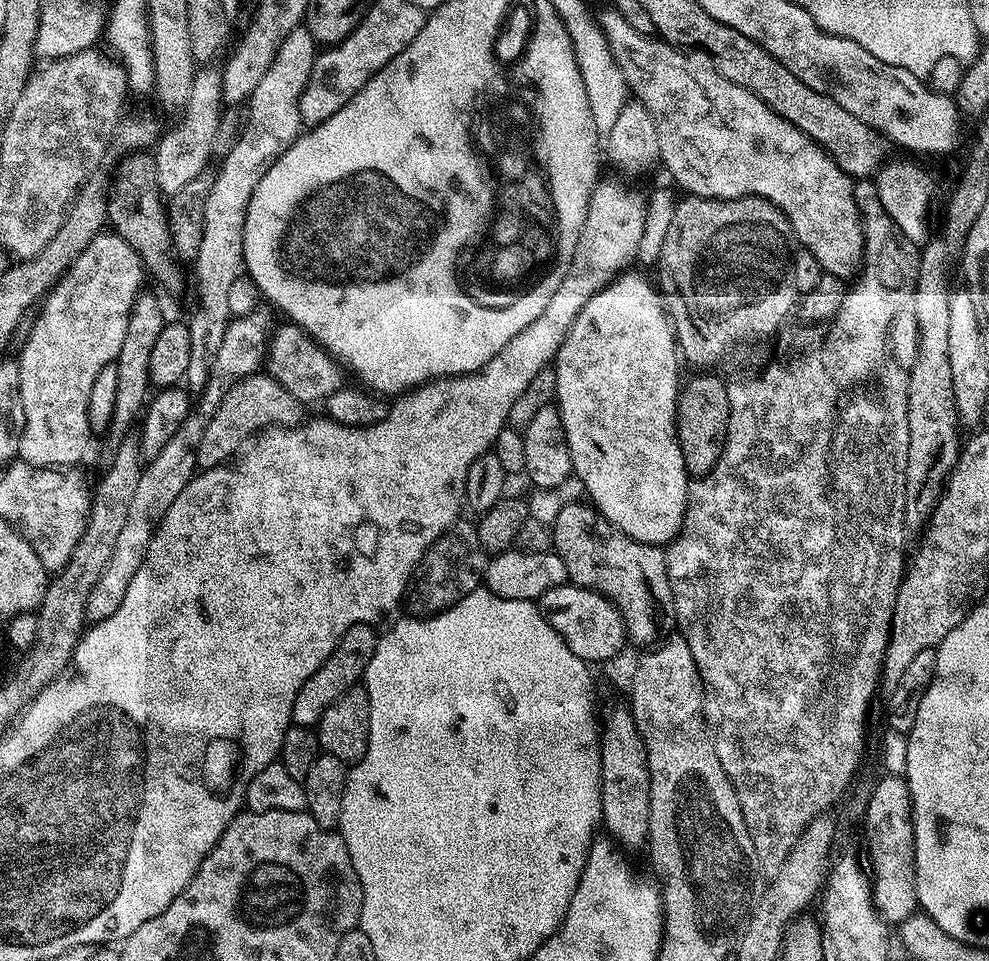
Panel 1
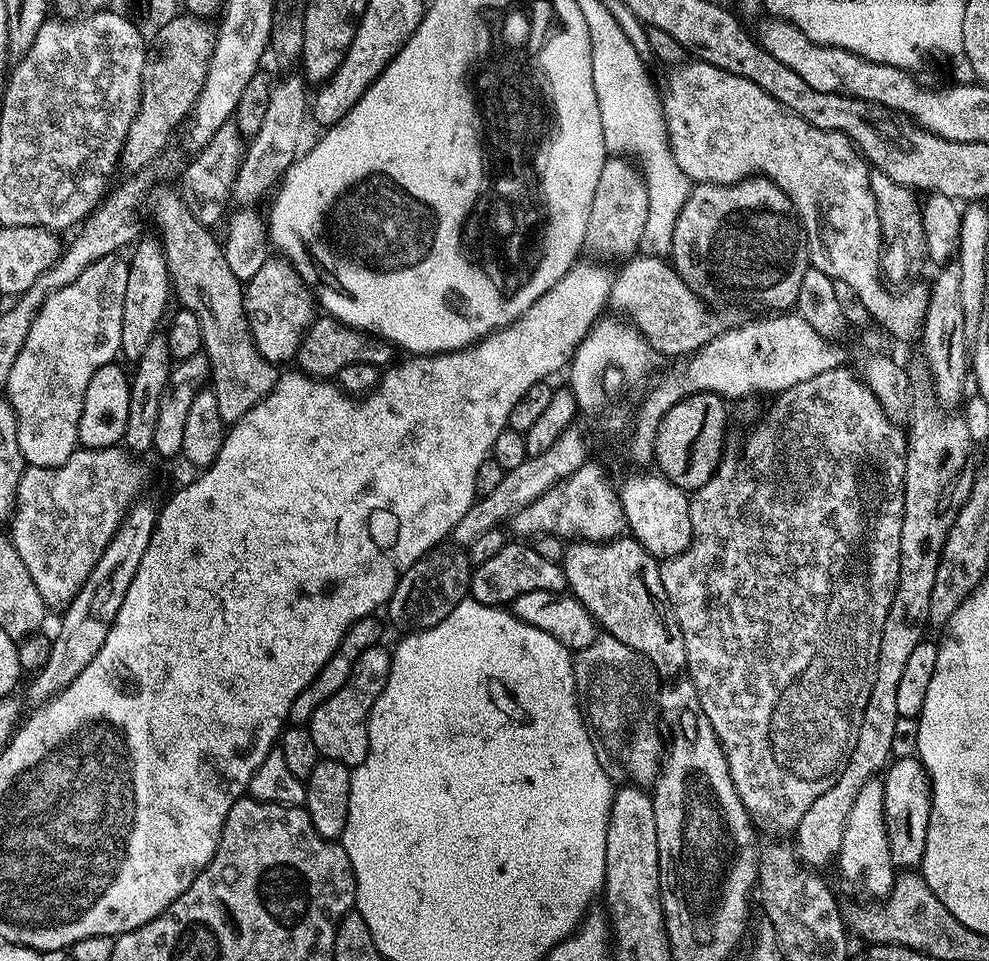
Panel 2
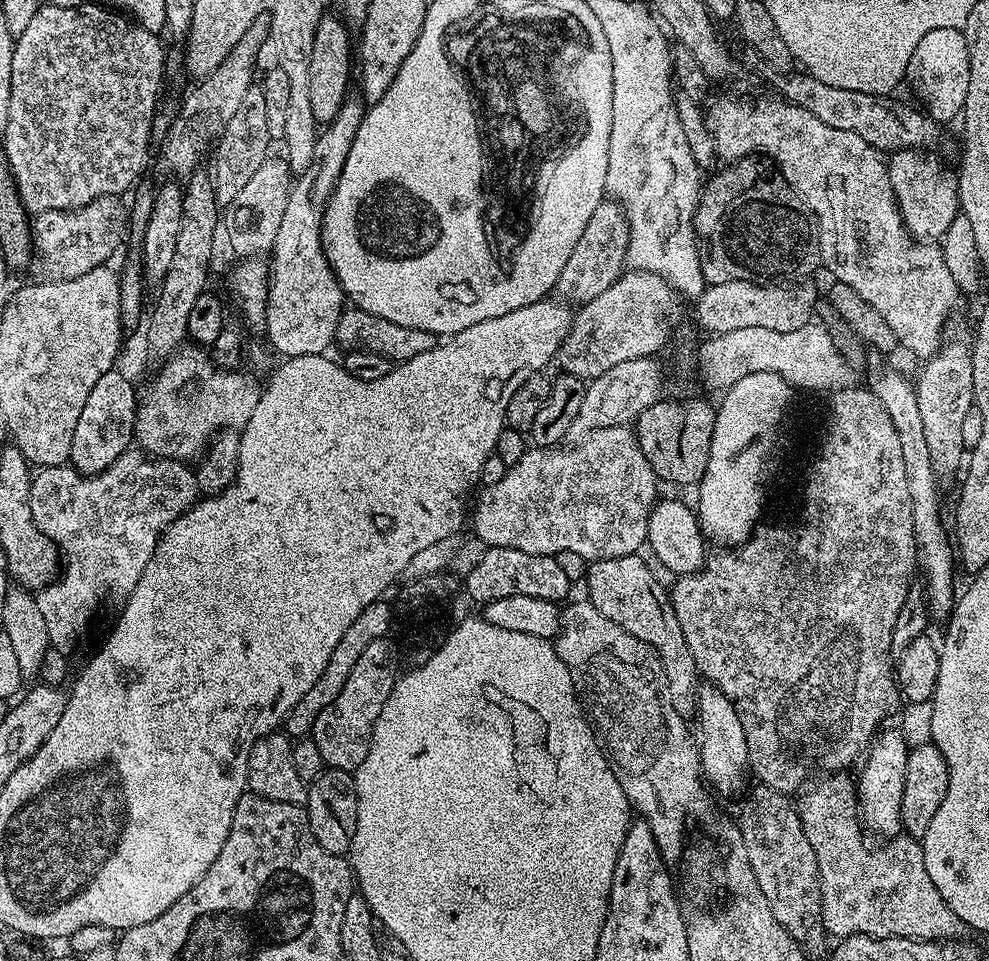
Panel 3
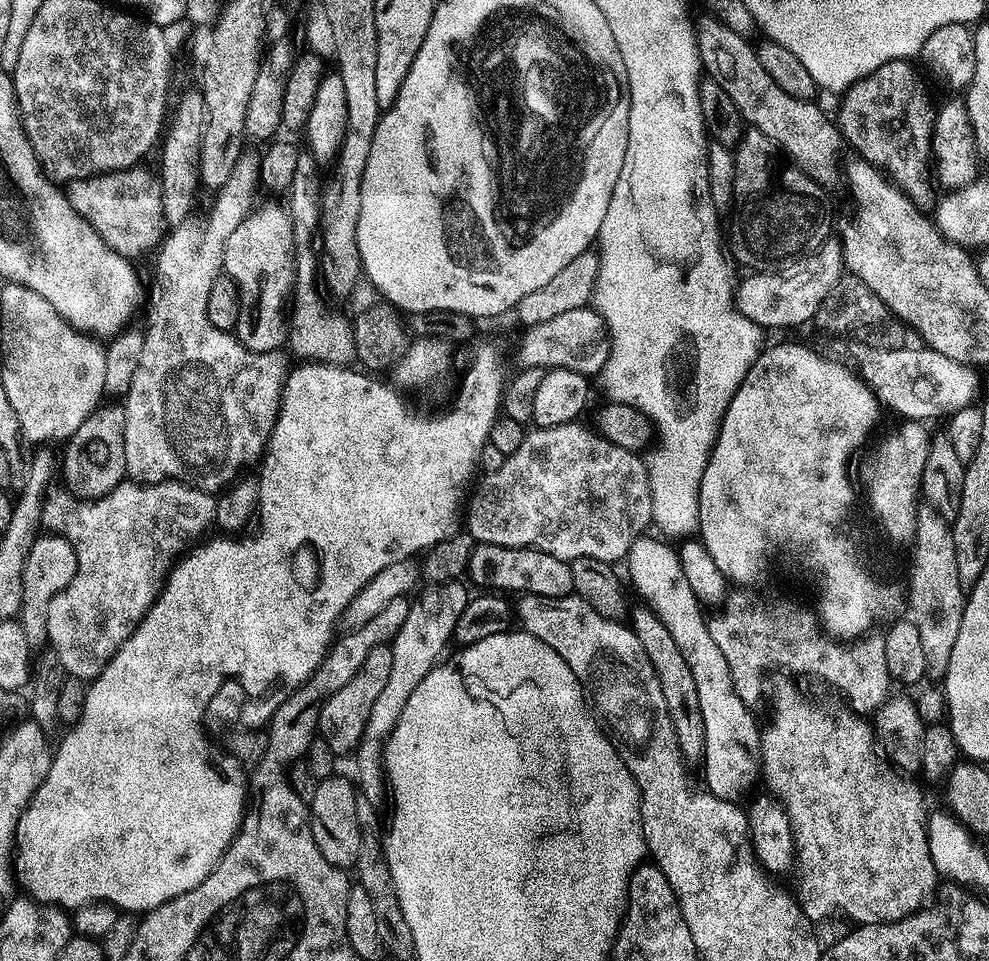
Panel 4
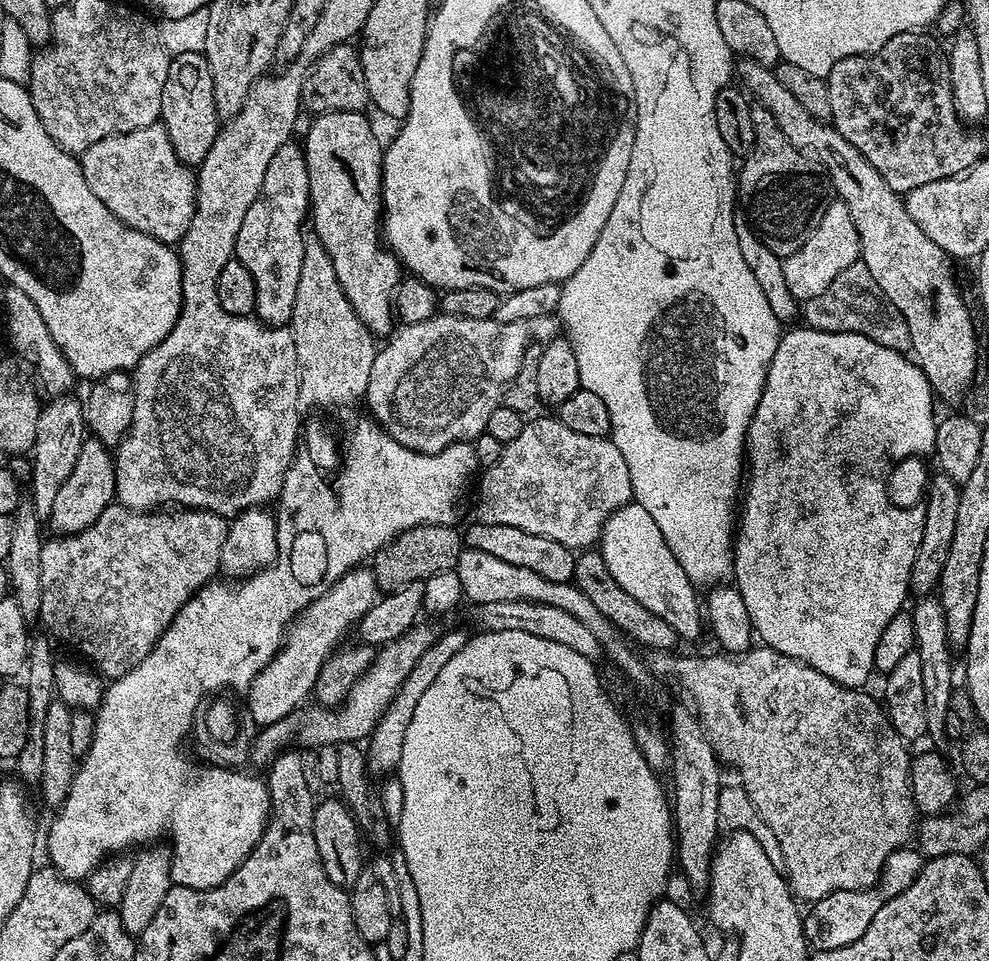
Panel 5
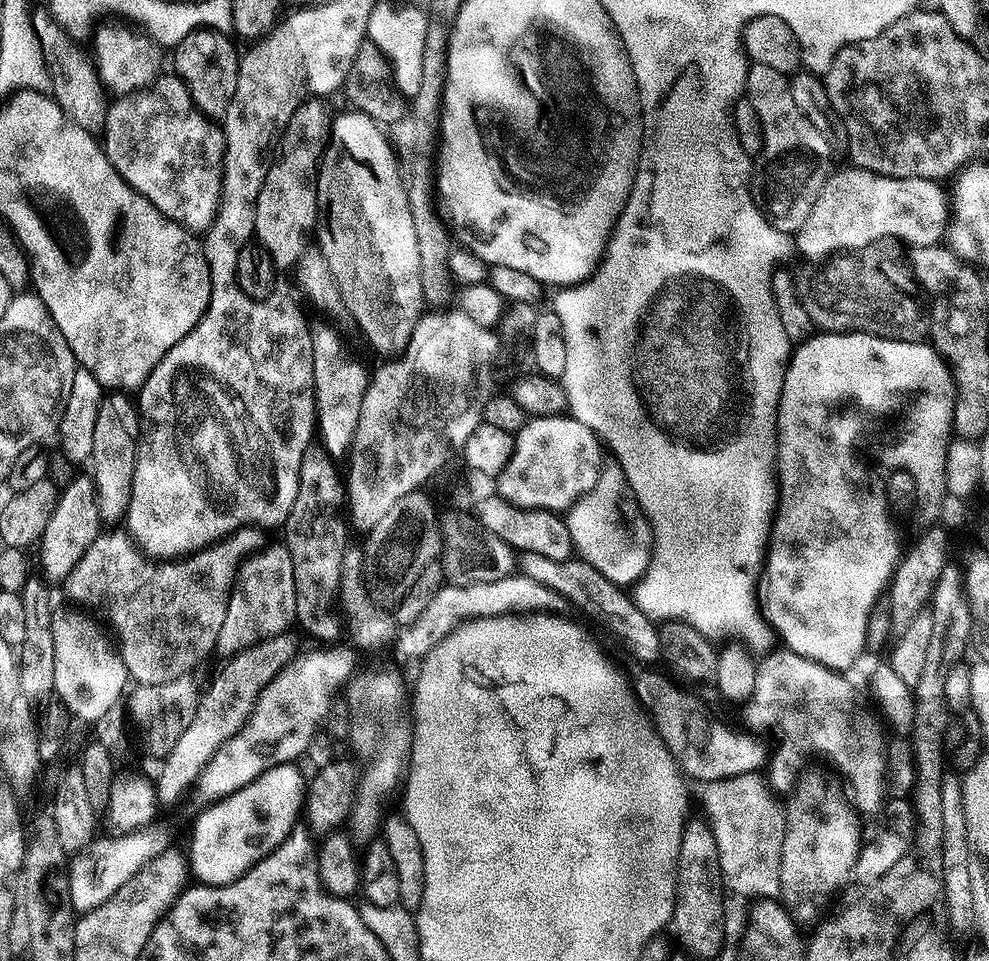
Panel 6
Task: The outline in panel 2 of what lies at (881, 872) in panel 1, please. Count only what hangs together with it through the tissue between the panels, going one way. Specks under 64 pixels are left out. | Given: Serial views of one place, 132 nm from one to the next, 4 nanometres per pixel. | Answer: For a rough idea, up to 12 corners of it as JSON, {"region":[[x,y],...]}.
{"region":[[915,755],[883,773],[893,865],[919,869],[932,787]]}

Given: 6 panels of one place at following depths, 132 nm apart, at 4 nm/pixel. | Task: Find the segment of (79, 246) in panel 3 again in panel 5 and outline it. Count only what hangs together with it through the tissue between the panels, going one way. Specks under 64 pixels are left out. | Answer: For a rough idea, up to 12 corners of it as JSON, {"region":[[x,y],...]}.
{"region":[[163,123],[79,162],[123,224],[179,245],[197,173]]}

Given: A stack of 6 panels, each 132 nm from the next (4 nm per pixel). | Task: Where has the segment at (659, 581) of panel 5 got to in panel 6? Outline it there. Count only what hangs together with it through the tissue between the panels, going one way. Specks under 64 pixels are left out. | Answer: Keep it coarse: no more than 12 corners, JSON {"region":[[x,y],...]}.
{"region":[[623,474],[570,518],[572,546],[615,584],[643,580],[652,526]]}

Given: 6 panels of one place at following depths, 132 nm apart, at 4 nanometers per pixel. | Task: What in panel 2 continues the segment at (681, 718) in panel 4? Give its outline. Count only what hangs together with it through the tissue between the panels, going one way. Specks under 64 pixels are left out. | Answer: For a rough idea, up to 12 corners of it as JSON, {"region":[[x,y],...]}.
{"region":[[628,534],[577,539],[567,591],[672,678],[688,659],[661,561]]}

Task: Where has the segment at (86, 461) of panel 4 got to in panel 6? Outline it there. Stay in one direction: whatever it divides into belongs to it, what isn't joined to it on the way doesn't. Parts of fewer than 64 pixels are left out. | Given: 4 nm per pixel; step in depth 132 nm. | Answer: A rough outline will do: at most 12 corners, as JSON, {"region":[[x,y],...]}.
{"region":[[76,476],[56,497],[38,549],[60,582],[100,537],[96,482]]}

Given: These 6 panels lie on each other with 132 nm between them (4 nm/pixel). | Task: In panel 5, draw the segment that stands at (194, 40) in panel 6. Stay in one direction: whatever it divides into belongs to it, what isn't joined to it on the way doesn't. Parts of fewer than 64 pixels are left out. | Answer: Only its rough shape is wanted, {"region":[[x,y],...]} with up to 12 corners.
{"region":[[203,52],[169,59],[160,120],[183,164],[222,124]]}

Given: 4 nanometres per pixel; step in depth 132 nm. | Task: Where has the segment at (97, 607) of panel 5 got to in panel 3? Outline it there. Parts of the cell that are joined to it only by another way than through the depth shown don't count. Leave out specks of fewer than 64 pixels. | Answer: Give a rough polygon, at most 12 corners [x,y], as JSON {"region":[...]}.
{"region":[[124,452],[32,477],[59,577],[36,601],[72,654],[109,592],[201,499],[185,461]]}

